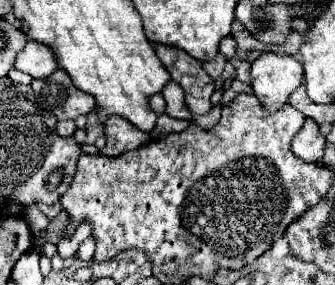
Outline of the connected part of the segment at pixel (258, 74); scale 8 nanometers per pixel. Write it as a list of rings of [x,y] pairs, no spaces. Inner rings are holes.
[[[261,54],[251,68],[251,88],[267,112],[277,112],[303,84],[303,66],[293,56]]]

